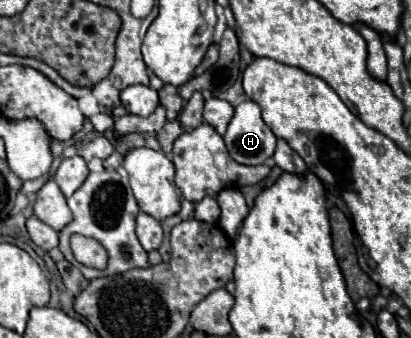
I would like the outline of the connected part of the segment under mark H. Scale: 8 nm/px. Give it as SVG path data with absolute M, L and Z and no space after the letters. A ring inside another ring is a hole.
M244 100L234 108L224 142L232 160L246 166L264 164L276 148L276 136L264 124L260 106L252 100Z

